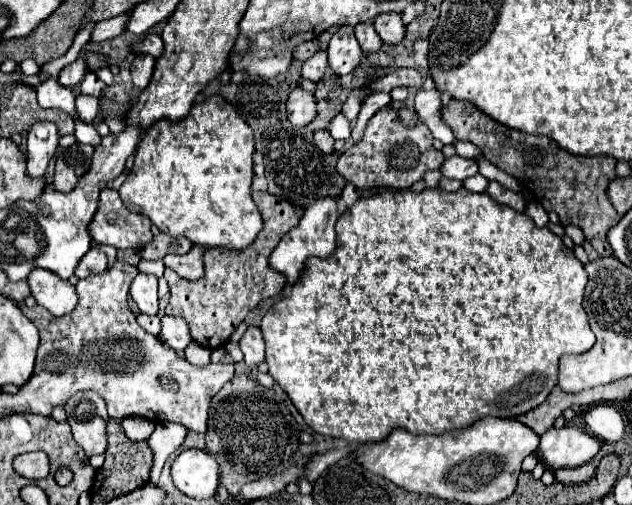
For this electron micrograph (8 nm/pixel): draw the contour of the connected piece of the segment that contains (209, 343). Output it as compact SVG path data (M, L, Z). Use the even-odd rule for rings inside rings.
M254 192L252 198L260 208L260 214L264 218L264 228L248 248L240 252L230 252L220 248L204 250L206 272L196 282L180 278L178 274L174 274L174 270L164 272L164 278L168 280L170 286L170 302L166 306L166 312L180 312L190 326L192 338L200 346L212 350L226 344L230 334L236 330L240 322L244 322L250 310L254 310L266 298L276 296L284 288L284 276L270 270L268 258L276 248L276 244L282 240L282 236L290 232L294 226L298 226L300 218L294 212L292 204L278 196L266 192Z

